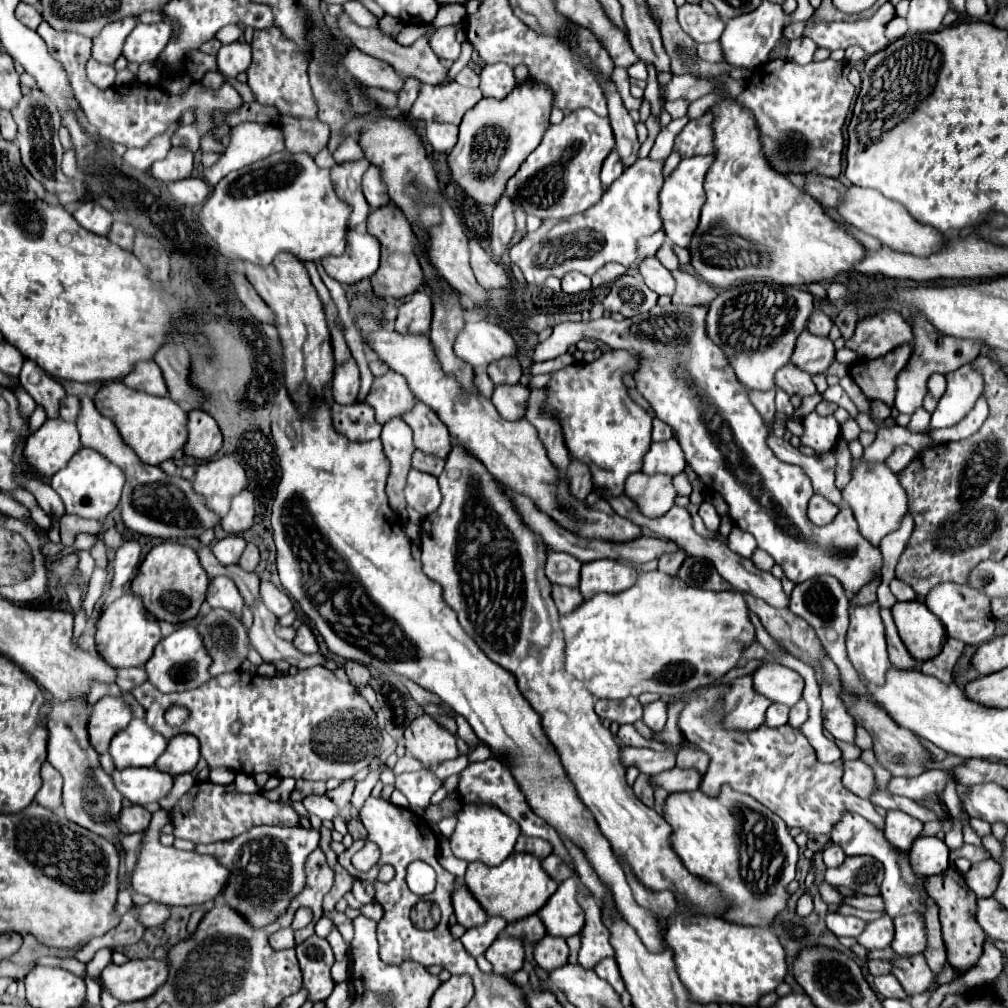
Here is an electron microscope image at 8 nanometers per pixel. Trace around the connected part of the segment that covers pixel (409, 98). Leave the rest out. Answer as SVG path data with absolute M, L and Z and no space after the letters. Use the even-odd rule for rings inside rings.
M406 78L404 88L398 92L398 108L402 110L402 114L408 114L412 104L418 98L418 90L420 90L420 80L416 78Z

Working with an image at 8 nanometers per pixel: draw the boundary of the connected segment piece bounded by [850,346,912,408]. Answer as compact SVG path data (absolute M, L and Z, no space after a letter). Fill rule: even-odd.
M900 346L882 358L856 362L850 368L850 376L868 400L882 400L892 408L896 396L896 374L908 364L908 358L912 356L910 352L910 346Z

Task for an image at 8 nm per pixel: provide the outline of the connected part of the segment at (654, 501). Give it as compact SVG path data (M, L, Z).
M636 472L626 480L626 496L630 496L640 506L644 516L656 518L674 506L676 490L672 476L668 474L648 476L644 472Z

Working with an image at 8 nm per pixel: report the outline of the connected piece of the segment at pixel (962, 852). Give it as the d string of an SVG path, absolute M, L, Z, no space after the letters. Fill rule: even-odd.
M964 844L960 850L956 850L956 852L952 852L950 854L950 858L952 860L956 860L956 858L968 858L970 862L982 862L982 860L988 860L988 858L992 858L992 854L984 848L984 846L970 846L970 844Z

